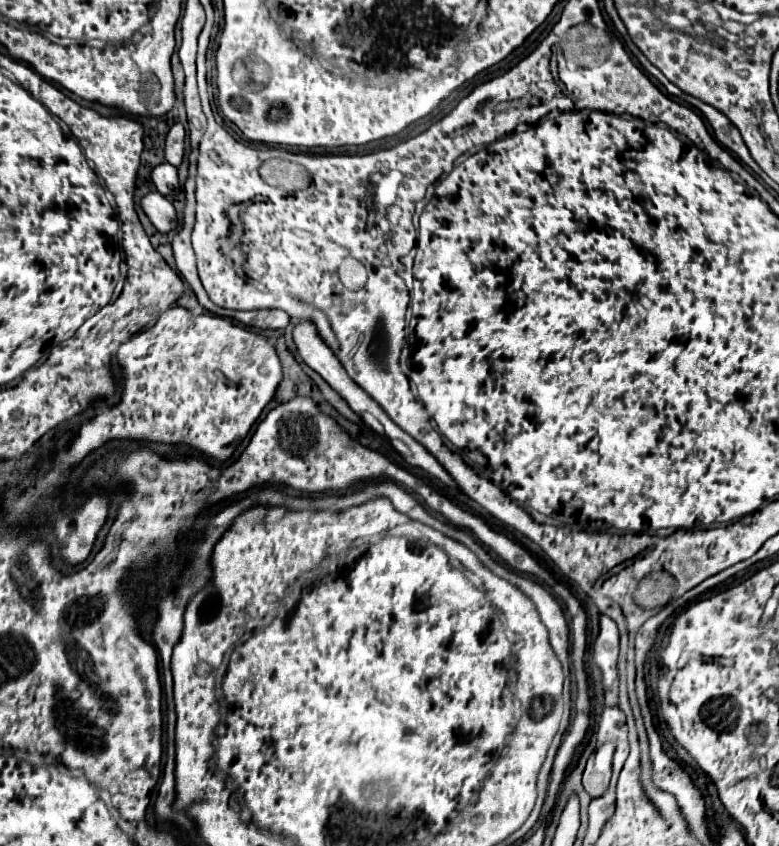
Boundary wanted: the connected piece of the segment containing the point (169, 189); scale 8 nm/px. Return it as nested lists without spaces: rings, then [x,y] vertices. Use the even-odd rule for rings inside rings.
[[[161,163],[151,171],[151,179],[161,195],[175,195],[179,191],[179,181],[177,181],[177,169],[169,163]]]

